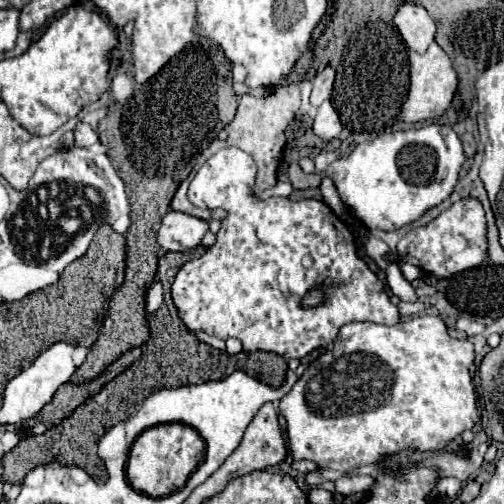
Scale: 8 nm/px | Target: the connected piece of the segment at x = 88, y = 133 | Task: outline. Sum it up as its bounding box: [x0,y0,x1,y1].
[75,121,99,147]

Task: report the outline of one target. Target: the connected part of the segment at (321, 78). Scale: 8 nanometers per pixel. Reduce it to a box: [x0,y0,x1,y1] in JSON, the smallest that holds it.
[311,65,335,107]

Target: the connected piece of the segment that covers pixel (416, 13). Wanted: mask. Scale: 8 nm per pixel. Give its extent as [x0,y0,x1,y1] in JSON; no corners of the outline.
[395,3,435,53]

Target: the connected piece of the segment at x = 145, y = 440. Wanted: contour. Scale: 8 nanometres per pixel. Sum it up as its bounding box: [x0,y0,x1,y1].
[127,423,205,497]

